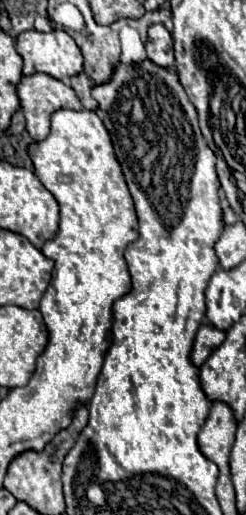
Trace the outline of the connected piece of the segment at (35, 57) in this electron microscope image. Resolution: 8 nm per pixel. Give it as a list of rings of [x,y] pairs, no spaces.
[[[37,30],[21,32],[17,36],[17,52],[23,58],[23,76],[33,76],[37,72],[43,72],[57,80],[67,80],[83,72],[83,54],[75,44],[75,40],[63,30],[53,30],[49,34]]]

